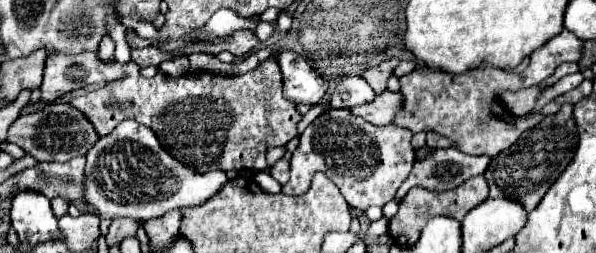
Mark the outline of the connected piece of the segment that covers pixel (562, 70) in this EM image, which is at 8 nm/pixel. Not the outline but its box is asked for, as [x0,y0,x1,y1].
[539,64,578,88]

